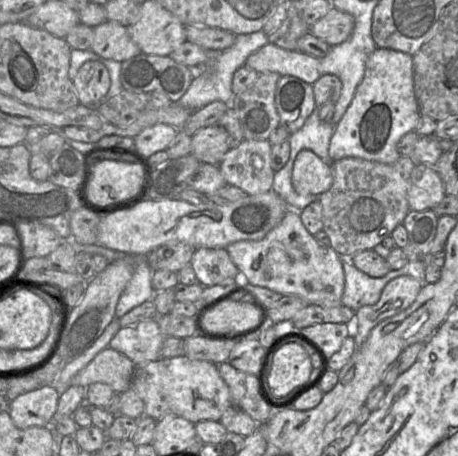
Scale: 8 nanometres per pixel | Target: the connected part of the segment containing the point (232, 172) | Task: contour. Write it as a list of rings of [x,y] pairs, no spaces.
[[[244,139],[237,147],[229,149],[218,165],[226,184],[240,188],[248,195],[271,191],[275,174],[271,167],[271,148],[268,140]]]

